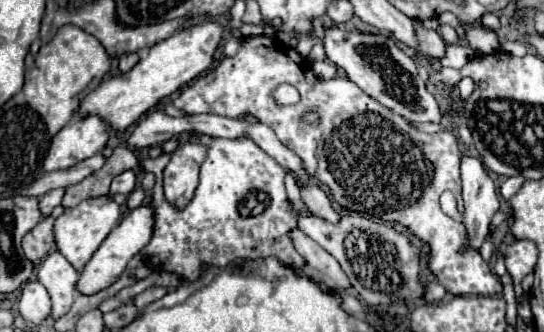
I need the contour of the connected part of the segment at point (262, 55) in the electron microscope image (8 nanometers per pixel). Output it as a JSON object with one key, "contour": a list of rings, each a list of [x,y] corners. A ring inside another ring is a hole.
{"contour":[[[247,36],[241,38],[239,50],[231,58],[223,58],[217,68],[209,70],[205,76],[191,82],[181,94],[173,100],[173,104],[185,114],[219,114],[227,118],[239,118],[243,112],[255,116],[259,122],[271,126],[277,138],[293,150],[305,164],[305,170],[325,184],[335,200],[335,204],[345,212],[359,212],[359,214],[373,214],[385,222],[397,222],[405,226],[413,236],[429,246],[429,270],[437,276],[437,280],[445,286],[451,294],[487,294],[495,296],[501,294],[501,282],[491,272],[487,262],[481,258],[477,250],[459,252],[465,244],[465,226],[463,222],[453,220],[447,216],[439,206],[439,196],[443,190],[451,190],[457,198],[457,208],[463,212],[461,200],[461,176],[459,176],[459,148],[457,138],[449,132],[435,132],[425,134],[415,130],[403,116],[393,114],[391,110],[383,108],[379,102],[369,98],[357,84],[347,78],[335,76],[331,80],[319,80],[313,70],[309,68],[307,60],[301,58],[291,46],[281,44],[281,40],[271,36]],[[279,84],[293,84],[301,100],[295,106],[277,106],[273,100],[273,90]],[[317,108],[321,120],[317,126],[309,126],[301,120],[305,110]]]}

